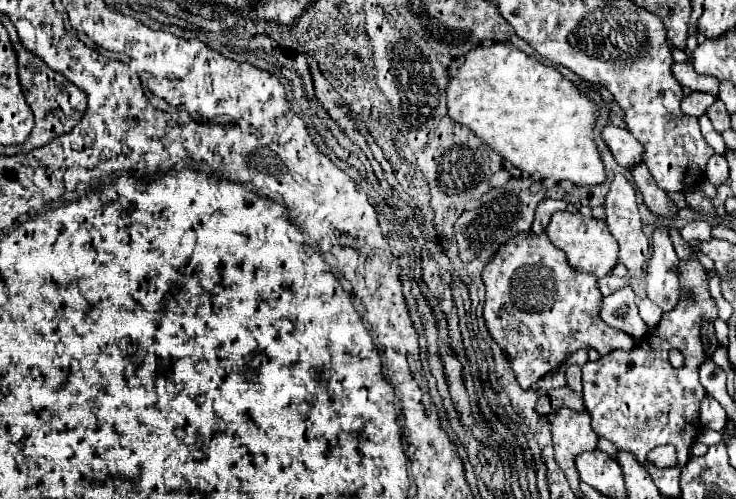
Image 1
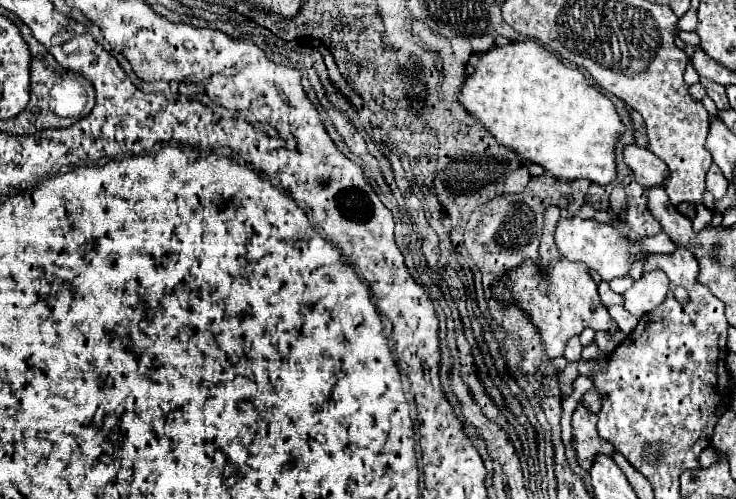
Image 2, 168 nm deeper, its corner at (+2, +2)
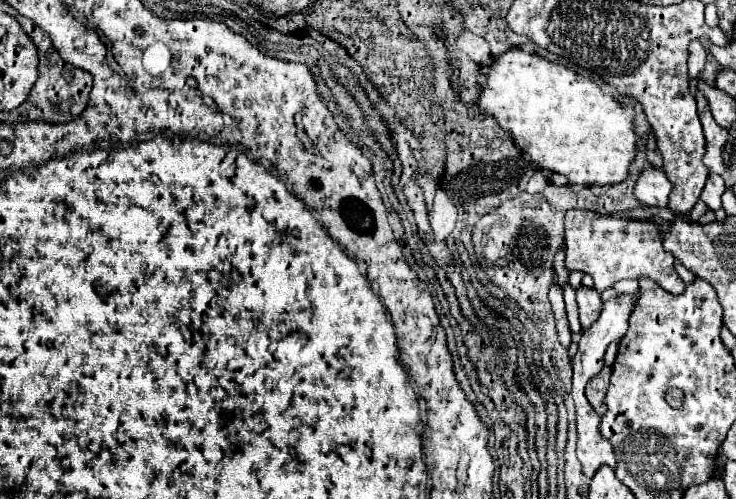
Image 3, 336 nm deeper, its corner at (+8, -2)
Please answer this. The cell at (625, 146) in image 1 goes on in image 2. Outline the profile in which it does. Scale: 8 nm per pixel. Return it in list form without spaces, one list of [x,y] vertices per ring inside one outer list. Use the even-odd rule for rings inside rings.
[[[629,145],[625,149],[625,161],[633,169],[635,181],[645,189],[665,187],[667,165],[649,149],[639,149],[637,145]]]

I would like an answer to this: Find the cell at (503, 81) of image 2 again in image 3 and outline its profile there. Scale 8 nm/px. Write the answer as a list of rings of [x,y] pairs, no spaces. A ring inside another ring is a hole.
[[[509,49],[489,65],[477,109],[491,115],[533,163],[565,175],[571,185],[613,185],[629,175],[637,139],[633,131],[635,111],[617,105],[587,77],[577,75],[575,79],[575,73],[561,63]]]

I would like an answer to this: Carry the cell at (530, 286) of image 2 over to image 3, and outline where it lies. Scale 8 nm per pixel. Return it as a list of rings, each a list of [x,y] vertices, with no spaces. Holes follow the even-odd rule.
[[[579,285],[575,289],[575,293],[577,293],[581,329],[585,331],[597,321],[601,309],[603,309],[603,301],[601,301],[601,297],[599,297],[599,293],[595,289],[589,289],[589,287],[583,287],[583,285]]]

